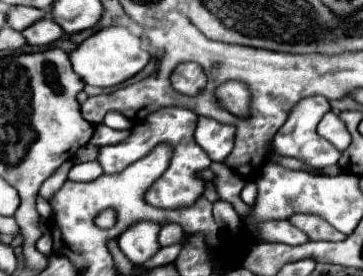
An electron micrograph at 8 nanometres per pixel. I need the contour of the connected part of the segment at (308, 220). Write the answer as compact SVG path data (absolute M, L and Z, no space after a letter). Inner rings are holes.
M296 214L290 218L290 224L300 228L302 232L308 234L310 240L330 240L330 242L340 242L346 238L346 234L336 232L326 220L312 216L312 214Z

